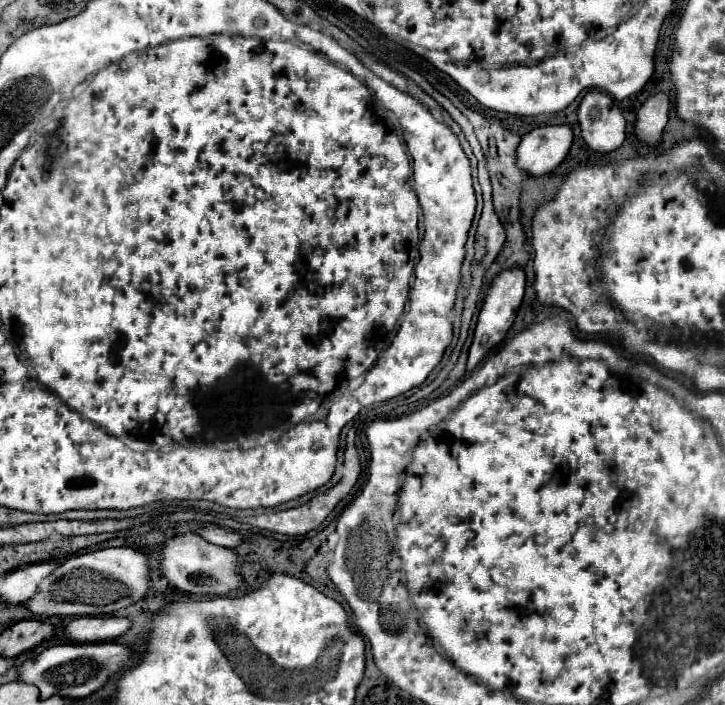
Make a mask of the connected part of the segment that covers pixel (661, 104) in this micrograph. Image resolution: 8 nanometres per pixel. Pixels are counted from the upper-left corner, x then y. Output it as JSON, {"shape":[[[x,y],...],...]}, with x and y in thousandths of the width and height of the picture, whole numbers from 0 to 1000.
{"shape":[[[906,132],[895,138],[879,157],[879,191],[892,203],[906,203],[923,172],[926,138],[920,132]]]}

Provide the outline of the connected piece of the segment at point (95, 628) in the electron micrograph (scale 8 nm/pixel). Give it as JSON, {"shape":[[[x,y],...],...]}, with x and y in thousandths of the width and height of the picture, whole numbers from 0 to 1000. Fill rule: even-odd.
{"shape":[[[109,875],[84,892],[81,901],[92,901],[106,912],[137,912],[153,909],[181,892],[181,878],[175,875]]]}

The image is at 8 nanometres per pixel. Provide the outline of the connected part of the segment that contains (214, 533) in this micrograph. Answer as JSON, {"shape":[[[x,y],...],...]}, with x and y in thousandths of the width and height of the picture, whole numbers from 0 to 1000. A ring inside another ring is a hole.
{"shape":[[[283,748],[283,750],[274,750],[272,756],[277,762],[286,762],[288,770],[305,773],[305,776],[316,776],[316,779],[324,779],[327,773],[335,770],[335,762],[330,756],[316,753],[316,750],[305,750],[305,748]]]}

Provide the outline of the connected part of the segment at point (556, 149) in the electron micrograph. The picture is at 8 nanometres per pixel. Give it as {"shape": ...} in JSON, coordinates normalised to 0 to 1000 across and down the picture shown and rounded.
{"shape":[[[788,177],[741,180],[719,197],[713,209],[713,234],[727,245],[757,245],[779,226],[788,200]]]}

